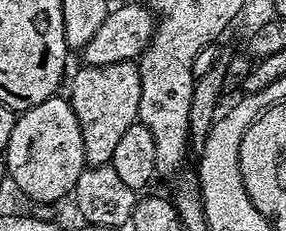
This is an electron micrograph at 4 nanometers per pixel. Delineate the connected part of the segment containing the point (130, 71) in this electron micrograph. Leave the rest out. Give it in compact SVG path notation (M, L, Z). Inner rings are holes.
M133 61L108 63L108 67L92 67L83 64L69 78L71 85L68 100L80 123L80 135L84 135L84 155L87 166L109 165L116 155L116 147L124 131L138 121L140 107L140 71Z

